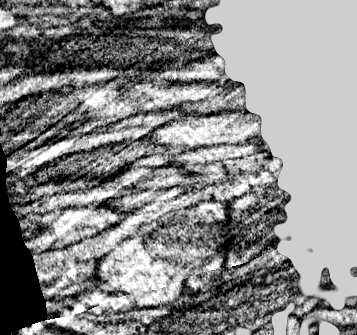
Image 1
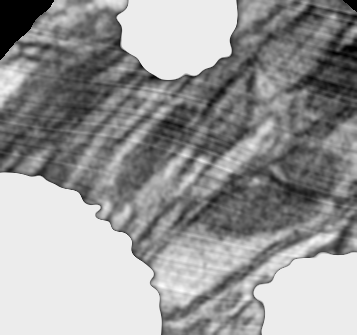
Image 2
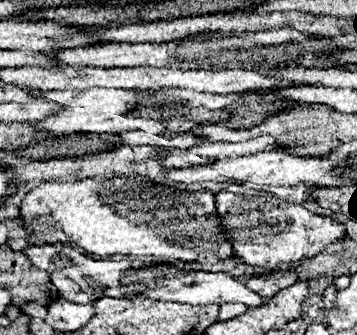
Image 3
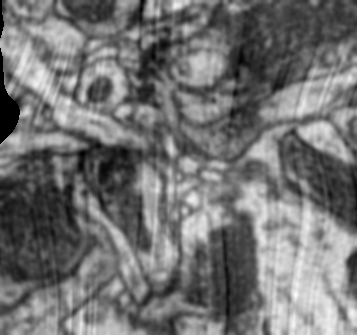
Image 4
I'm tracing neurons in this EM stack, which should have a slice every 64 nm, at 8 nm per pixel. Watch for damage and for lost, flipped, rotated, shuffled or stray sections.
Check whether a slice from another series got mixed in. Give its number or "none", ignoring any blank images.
4

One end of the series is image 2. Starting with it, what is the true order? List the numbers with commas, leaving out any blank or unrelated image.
2, 3, 1

